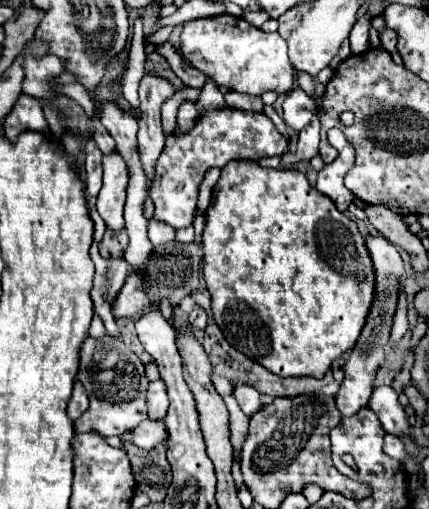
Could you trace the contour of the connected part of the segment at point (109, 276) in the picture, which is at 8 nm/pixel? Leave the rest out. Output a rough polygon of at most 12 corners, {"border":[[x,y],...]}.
{"border":[[95,206],[90,256],[95,266],[90,298],[106,332],[118,336],[112,304],[130,272],[124,258],[106,259],[97,227],[106,226]]}

